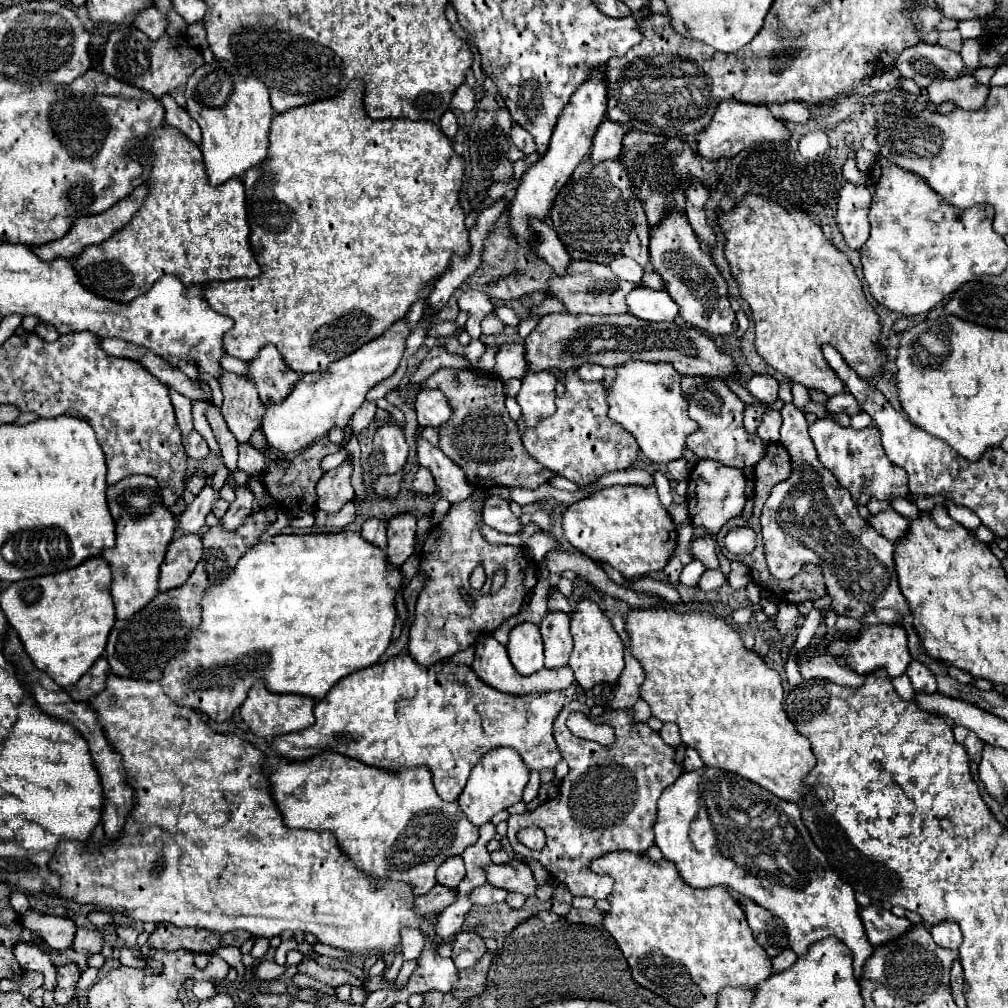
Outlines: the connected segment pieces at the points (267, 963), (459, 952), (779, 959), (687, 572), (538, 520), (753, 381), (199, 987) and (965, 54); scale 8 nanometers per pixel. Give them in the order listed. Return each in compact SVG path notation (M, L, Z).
M262 960L258 964L258 968L256 968L256 976L260 980L276 980L276 978L280 978L284 974L284 970L286 968L280 966L280 964L276 964L274 960Z
M460 932L456 936L456 942L452 944L452 960L458 970L466 969L472 964L476 964L482 954L486 952L484 940L478 934L472 932Z
M788 948L788 950L784 950L782 954L778 954L776 958L772 958L772 972L782 972L782 970L786 970L786 968L790 968L794 962L796 962L796 954Z
M692 560L688 566L684 566L682 574L680 574L680 582L686 584L686 586L696 586L698 584L698 578L700 574L704 572L704 564L700 560Z
M542 509L541 511L536 511L531 516L531 522L538 525L544 531L551 531L550 530L550 516L549 511L547 509Z
M754 374L746 382L746 388L764 404L772 404L778 398L778 380L770 374Z
M200 980L200 982L194 982L192 984L192 992L198 1000L208 1000L212 996L216 996L216 988L212 982L206 982L206 980Z
M964 40L960 56L968 68L980 68L978 54L980 54L980 44L976 40Z

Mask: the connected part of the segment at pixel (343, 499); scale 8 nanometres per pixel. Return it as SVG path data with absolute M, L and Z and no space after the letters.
M346 460L336 470L328 470L320 478L320 482L316 484L320 510L324 510L328 514L336 514L346 502L350 502L354 498L350 474L352 474L352 462Z

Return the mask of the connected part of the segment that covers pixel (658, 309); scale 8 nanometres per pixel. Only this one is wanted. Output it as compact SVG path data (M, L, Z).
M634 288L626 296L628 314L648 320L648 322L674 322L678 316L678 306L666 290Z

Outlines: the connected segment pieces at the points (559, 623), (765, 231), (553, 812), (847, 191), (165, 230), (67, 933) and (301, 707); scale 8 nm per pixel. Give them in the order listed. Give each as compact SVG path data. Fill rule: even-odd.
M548 612L540 624L546 650L546 668L560 668L568 664L572 652L570 618L564 612Z
M746 194L732 210L718 210L716 218L726 236L724 256L740 286L740 298L750 306L758 354L790 380L800 382L806 388L818 388L828 396L836 396L844 392L844 384L836 378L836 374L832 374L832 368L822 356L822 344L832 344L858 376L870 380L884 364L882 350L878 348L878 314L866 300L854 266L848 262L846 254L824 236L820 226L812 222L806 212L784 208L774 198L764 198L758 194Z
M572 700L554 720L554 740L562 758L568 762L570 772L560 782L556 798L542 802L534 812L508 818L508 840L514 852L538 860L554 880L570 890L572 896L588 896L594 900L608 898L614 880L610 876L594 874L590 862L612 850L646 854L654 844L652 826L656 822L656 802L662 790L670 786L684 768L676 762L676 748L664 744L658 732L648 724L632 724L632 710L604 710L600 716L592 716L586 704ZM576 710L588 714L594 724L612 726L616 736L614 744L602 746L598 742L576 738L566 726L568 714ZM526 826L538 826L546 832L544 850L528 850L516 840L516 832Z
M846 182L840 188L838 196L838 210L836 210L836 224L844 236L844 242L852 250L860 250L862 244L868 240L870 222L868 222L868 208L872 202L872 194L866 186L856 186Z
M160 126L160 130L152 130L146 142L152 154L152 170L146 182L148 196L144 200L144 208L140 208L128 226L124 226L120 232L112 234L102 244L86 246L76 258L72 258L72 266L80 278L80 284L102 298L114 302L130 302L136 296L148 292L152 284L164 274L178 276L184 286L202 286L212 280L258 276L260 266L248 242L250 228L246 222L246 196L242 180L230 178L224 182L224 186L212 186L204 172L200 148L172 126Z
M28 910L24 914L26 928L36 932L42 942L46 942L52 950L68 950L74 942L76 934L76 924L70 918L60 918L60 916L46 916L38 914L34 910Z
M258 682L248 692L248 698L244 700L244 704L240 708L240 714L256 736L270 740L270 738L276 738L276 736L282 736L282 734L288 734L288 732L298 732L298 730L304 730L304 728L312 726L312 722L314 722L314 712L312 712L314 704L316 704L314 698L308 698L308 696L300 696L300 694L284 696L284 694L268 692L264 688L264 684Z

